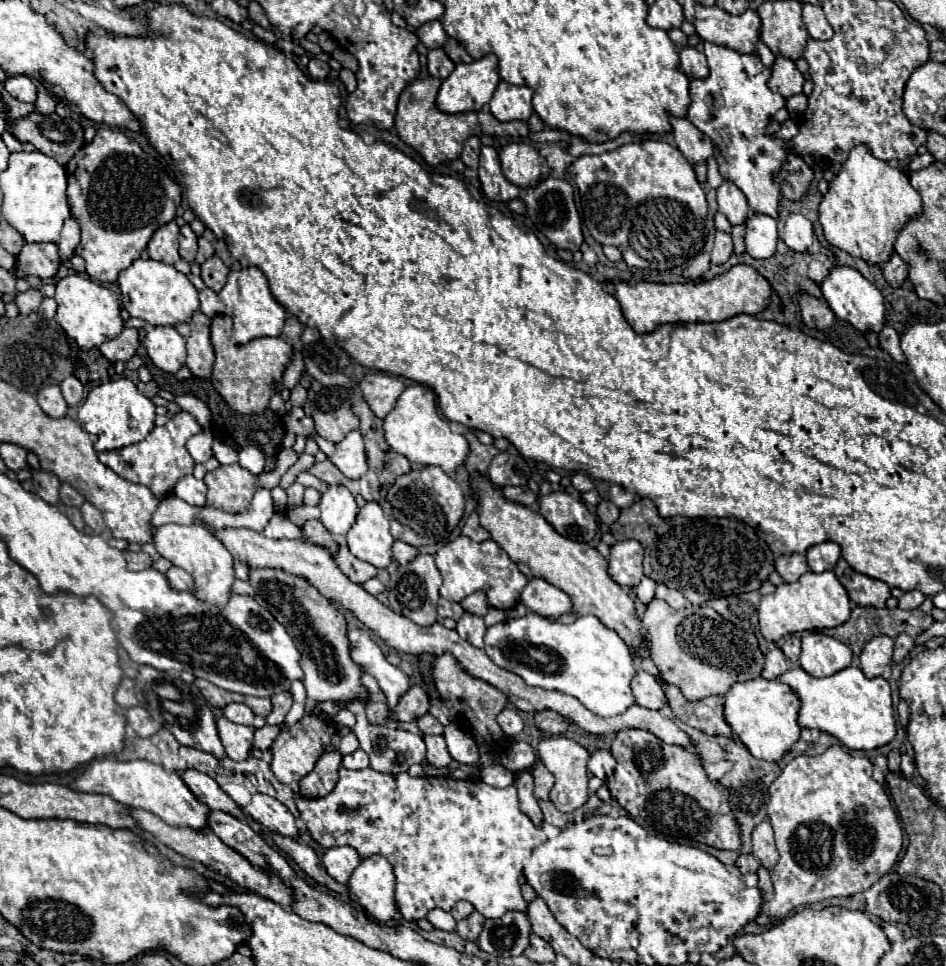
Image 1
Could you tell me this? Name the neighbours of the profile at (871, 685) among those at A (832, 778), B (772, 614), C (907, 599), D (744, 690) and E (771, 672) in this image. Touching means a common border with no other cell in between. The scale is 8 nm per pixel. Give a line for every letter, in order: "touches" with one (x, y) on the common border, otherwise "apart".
A: touches (846, 748)
B: apart
C: apart
D: touches (799, 700)
E: touches (787, 671)

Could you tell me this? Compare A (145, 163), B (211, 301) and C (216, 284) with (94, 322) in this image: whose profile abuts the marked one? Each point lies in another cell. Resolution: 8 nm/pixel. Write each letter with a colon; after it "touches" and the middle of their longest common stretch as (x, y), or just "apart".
A: touches (94, 279)
B: apart
C: apart

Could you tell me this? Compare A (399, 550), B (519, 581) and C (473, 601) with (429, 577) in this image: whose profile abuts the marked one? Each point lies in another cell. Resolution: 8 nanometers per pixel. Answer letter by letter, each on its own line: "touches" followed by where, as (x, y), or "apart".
A: touches (409, 562)
B: touches (440, 574)
C: apart

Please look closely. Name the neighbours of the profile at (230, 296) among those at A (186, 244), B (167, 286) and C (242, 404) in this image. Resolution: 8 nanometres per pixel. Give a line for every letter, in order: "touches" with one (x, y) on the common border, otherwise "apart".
A: apart
B: apart
C: touches (248, 341)

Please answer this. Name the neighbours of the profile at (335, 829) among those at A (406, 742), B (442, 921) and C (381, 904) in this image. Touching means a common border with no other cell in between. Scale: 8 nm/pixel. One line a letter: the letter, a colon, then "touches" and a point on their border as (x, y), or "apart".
A: touches (385, 772)
B: touches (437, 907)
C: touches (393, 873)

